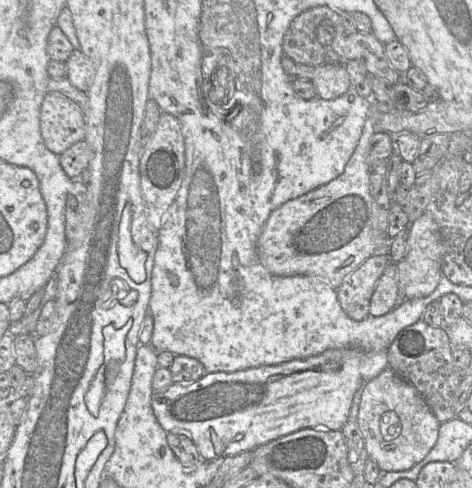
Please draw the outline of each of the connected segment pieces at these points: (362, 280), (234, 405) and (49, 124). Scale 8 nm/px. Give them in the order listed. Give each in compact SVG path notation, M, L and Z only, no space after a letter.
M387 250L366 259L337 289L339 303L348 317L362 320L369 316L370 301L378 280L392 262Z
M353 347L333 348L315 356L276 365L252 367L236 372L206 372L194 382L172 382L166 390L153 392L151 407L159 424L167 433L188 433L203 460L226 458L252 451L305 428L341 430L349 418L356 390L387 367L387 351L371 352Z
M47 93L40 108L40 130L46 147L56 155L85 138L83 112L59 93Z

